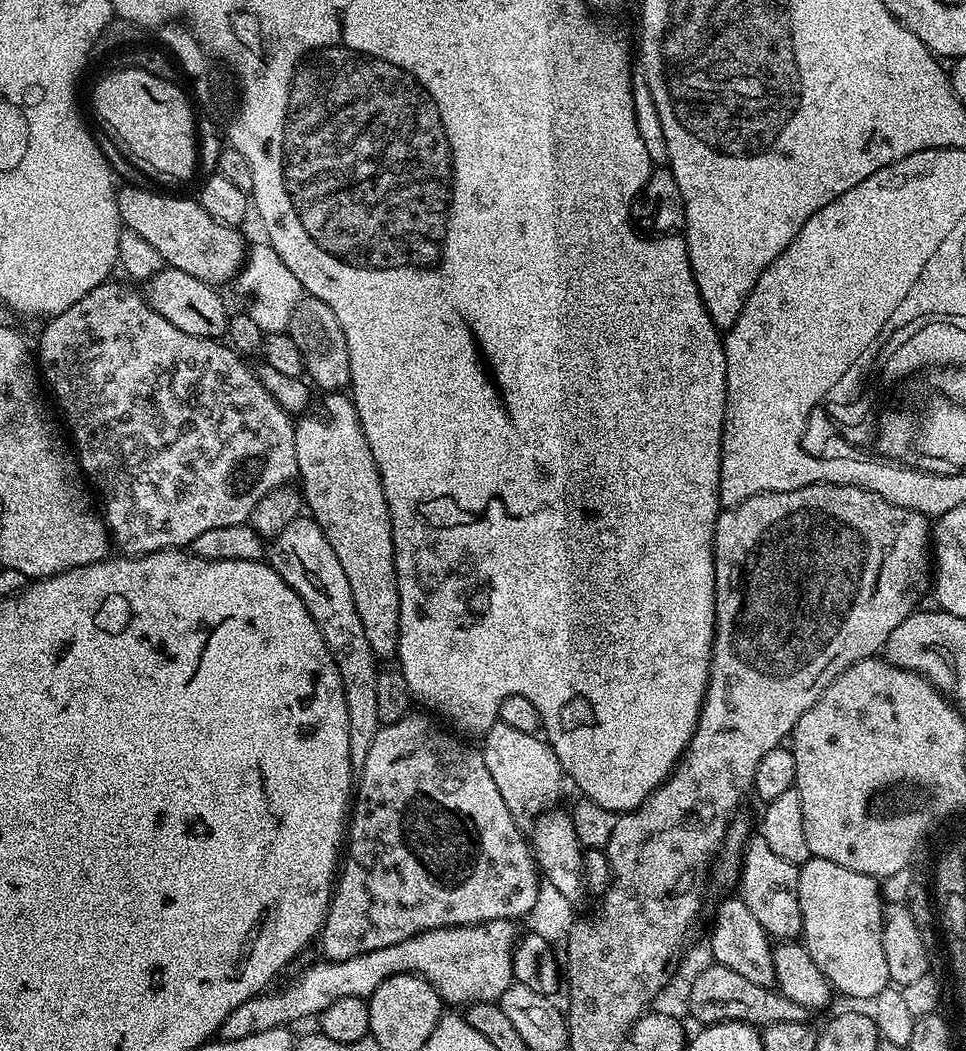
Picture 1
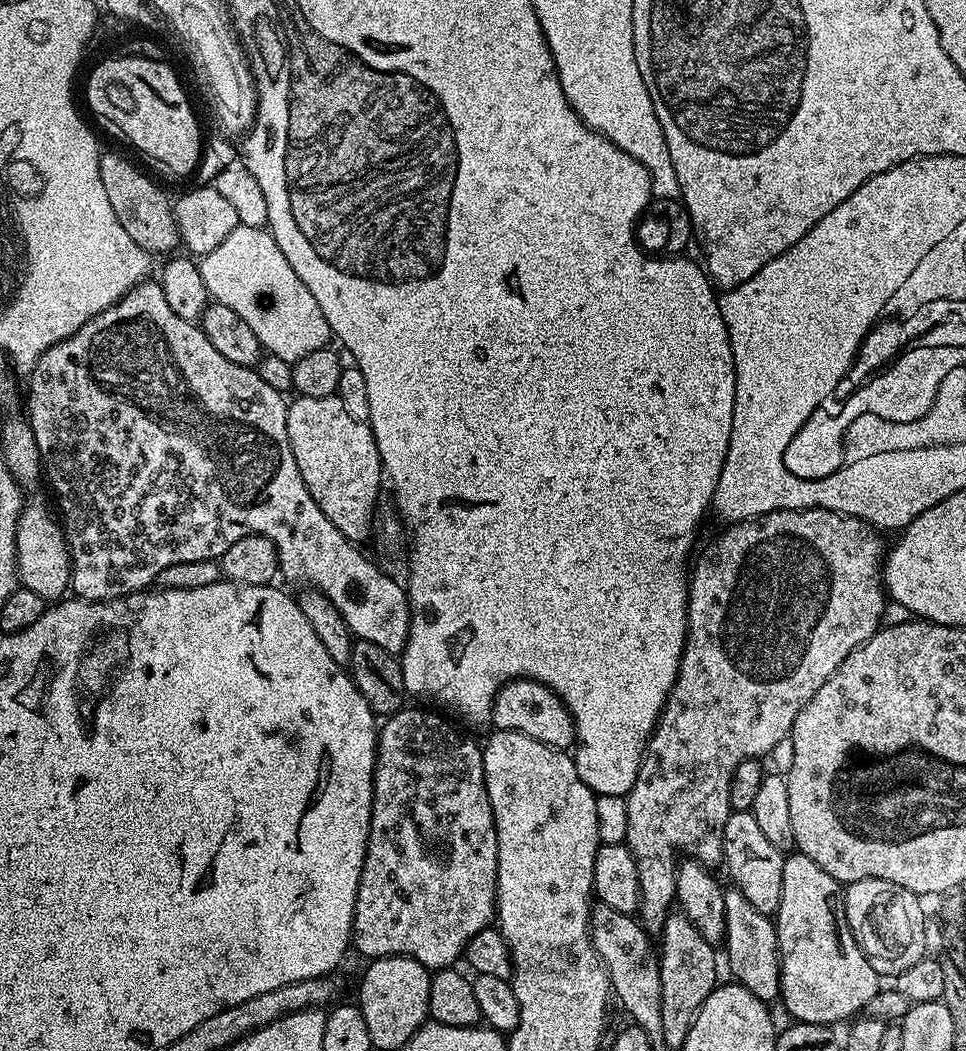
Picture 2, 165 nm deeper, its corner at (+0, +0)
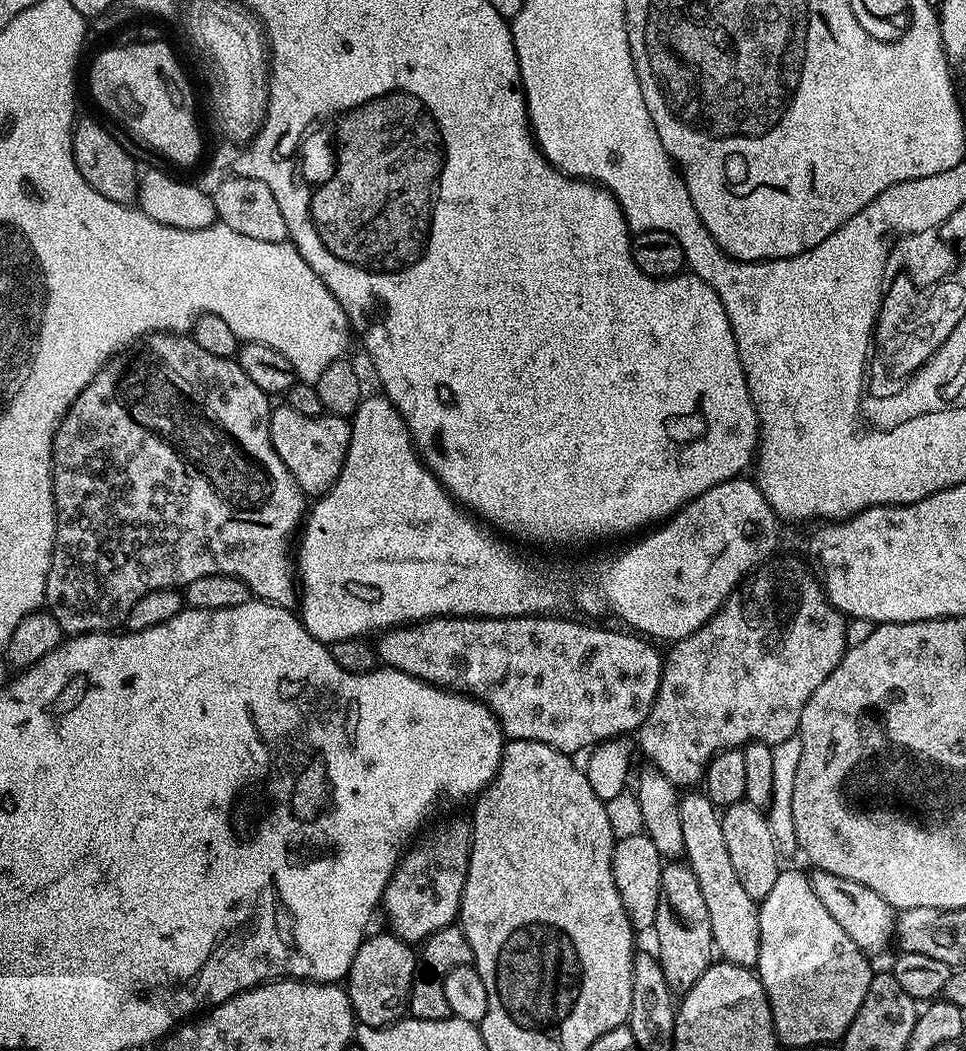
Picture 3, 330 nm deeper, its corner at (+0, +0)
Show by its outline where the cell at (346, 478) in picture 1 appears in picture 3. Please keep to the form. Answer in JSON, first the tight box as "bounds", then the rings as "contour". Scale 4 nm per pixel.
{"bounds":[270,402,352,498],"contour":[[[285,402],[279,406],[273,407],[270,414],[270,442],[305,497],[319,498],[331,488],[342,470],[352,425],[342,416],[307,416]]]}

